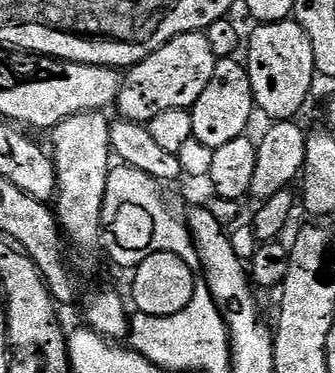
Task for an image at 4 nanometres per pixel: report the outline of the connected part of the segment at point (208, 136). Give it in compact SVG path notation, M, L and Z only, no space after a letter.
M216 59L213 66L213 78L209 78L209 86L205 86L201 98L189 109L193 118L193 140L197 145L214 150L225 146L225 142L233 142L233 138L241 138L248 131L251 115L256 115L253 86L249 82L246 63L242 59Z

